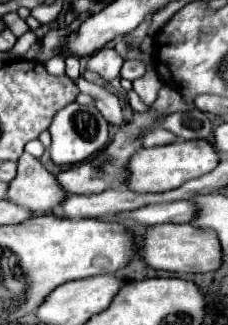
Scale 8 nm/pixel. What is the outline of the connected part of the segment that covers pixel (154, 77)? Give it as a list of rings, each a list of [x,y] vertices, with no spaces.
[[[149,69],[145,77],[133,81],[133,89],[135,89],[135,93],[141,97],[141,101],[145,105],[151,105],[157,99],[159,87],[163,87],[163,81],[159,79],[159,75],[157,75],[155,69]]]

